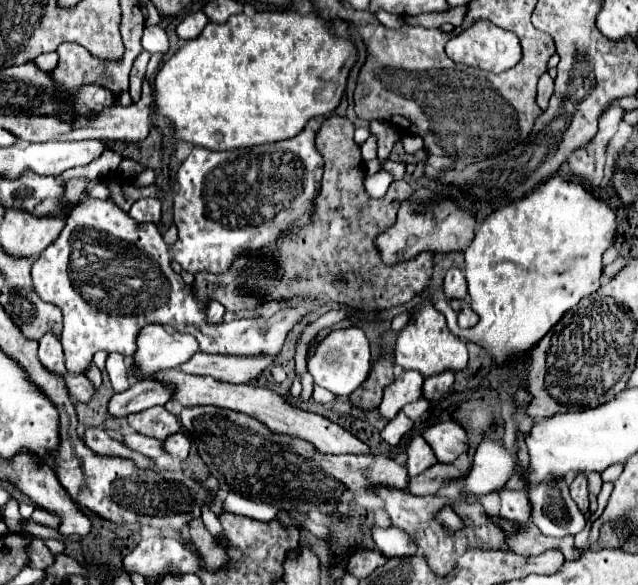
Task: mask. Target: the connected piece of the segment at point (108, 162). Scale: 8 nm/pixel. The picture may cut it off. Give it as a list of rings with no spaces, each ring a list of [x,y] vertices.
[[[105,150],[103,156],[95,158],[91,164],[68,169],[59,177],[62,181],[82,176],[91,178],[91,180],[99,180],[99,178],[103,178],[103,176],[107,176],[107,174],[113,174],[113,172],[119,168],[121,160],[123,160],[123,156],[121,156],[119,152],[115,152],[115,150]]]

